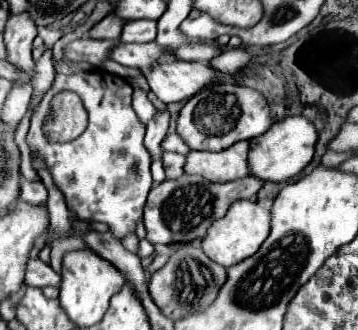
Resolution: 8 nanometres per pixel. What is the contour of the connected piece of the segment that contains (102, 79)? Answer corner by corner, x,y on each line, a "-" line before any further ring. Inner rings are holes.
90,70
84,74
56,74
52,88
44,94
42,102
36,106
32,118
30,118
30,130
26,136
26,142
30,146
30,154
32,160
42,158
52,174
54,186
64,194
66,206
70,212
74,212
78,218
84,220
94,220
94,222
106,222
110,226
110,232
116,238
126,236
128,232
136,230
136,222
142,220
142,208
146,202
146,196
150,192
152,186
152,176
150,176
150,162
152,156
144,146
144,134
146,134
146,126
140,122
140,118
136,116
134,108
132,108
132,86
128,84
128,80
114,76
106,70
-
62,90
72,90
76,92
82,102
84,108
88,112
88,128
84,130
82,136
78,136
72,142
66,144
52,144
46,140
42,130
42,122
50,110
50,100
52,96
56,96

